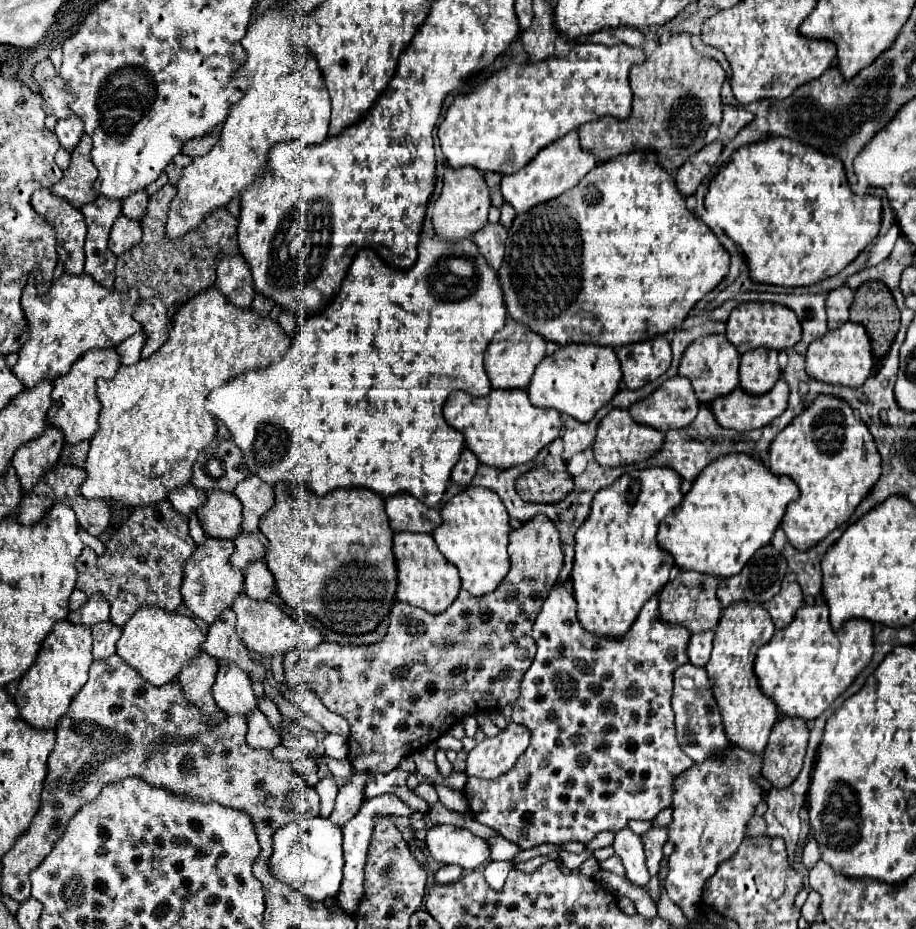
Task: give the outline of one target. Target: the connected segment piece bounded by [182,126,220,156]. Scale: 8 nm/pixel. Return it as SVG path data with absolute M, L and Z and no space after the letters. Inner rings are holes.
M216 126L216 138L194 138L190 142L186 142L182 146L182 152L188 154L188 156L200 156L200 154L206 154L210 150L210 146L214 146L218 142L218 126Z

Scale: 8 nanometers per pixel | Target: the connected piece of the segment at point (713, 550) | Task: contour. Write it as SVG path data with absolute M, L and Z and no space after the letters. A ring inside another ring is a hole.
M742 452L722 456L702 470L678 508L666 514L658 530L658 544L674 556L682 570L734 576L762 544L772 540L786 506L798 496L798 484L790 476L774 476L760 460Z

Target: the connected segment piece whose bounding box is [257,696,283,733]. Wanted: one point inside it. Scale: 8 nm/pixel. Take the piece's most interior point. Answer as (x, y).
(271, 711)

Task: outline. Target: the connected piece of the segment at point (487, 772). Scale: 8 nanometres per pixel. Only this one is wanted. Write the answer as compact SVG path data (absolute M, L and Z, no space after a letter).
M510 722L498 736L484 738L466 758L466 774L480 778L496 778L512 768L518 756L530 744L530 730Z

